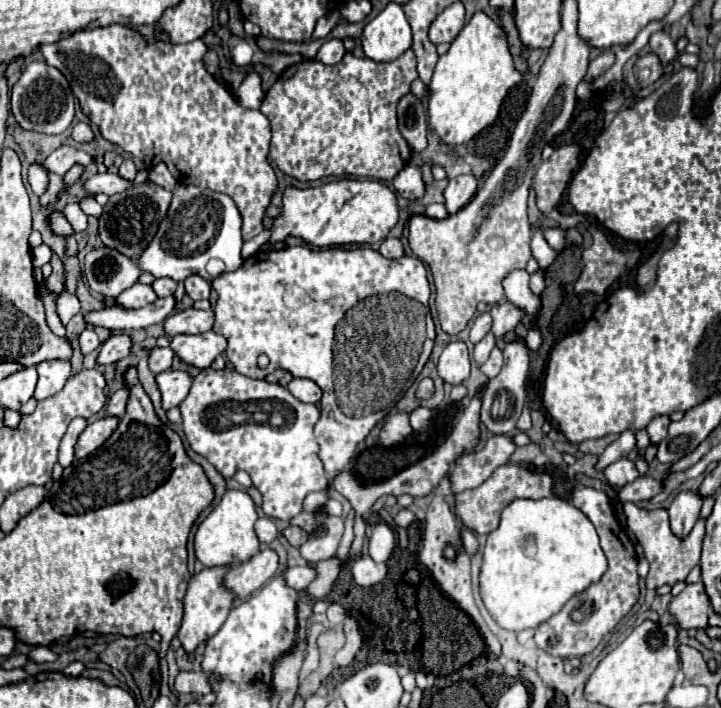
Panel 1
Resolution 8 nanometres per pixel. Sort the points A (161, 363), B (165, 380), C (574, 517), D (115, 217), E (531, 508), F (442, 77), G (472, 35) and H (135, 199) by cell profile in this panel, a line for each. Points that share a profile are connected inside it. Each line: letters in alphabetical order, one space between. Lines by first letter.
A
B
C E
D H
F G

